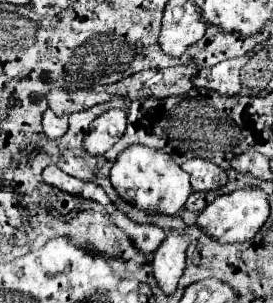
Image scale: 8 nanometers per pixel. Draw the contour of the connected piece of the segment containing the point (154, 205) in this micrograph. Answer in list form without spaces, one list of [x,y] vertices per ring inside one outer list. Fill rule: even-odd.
[[[130,145],[126,151],[120,153],[118,161],[110,173],[112,187],[116,193],[126,201],[134,203],[146,213],[160,213],[160,215],[178,215],[184,207],[188,195],[192,193],[190,175],[178,167],[168,153],[160,149],[150,149],[146,145]]]

